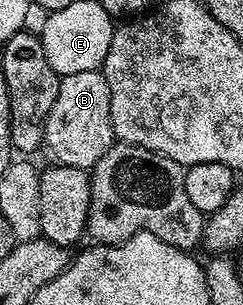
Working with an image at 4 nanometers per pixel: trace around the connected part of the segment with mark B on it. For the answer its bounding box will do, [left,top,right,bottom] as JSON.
[45,69,116,171]

